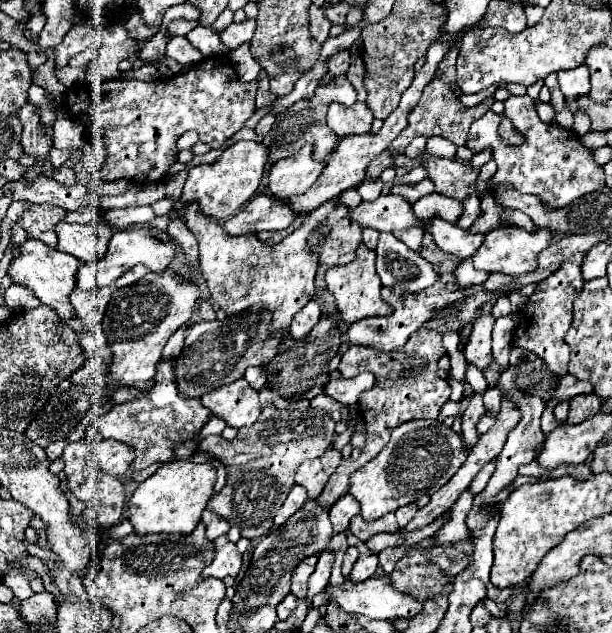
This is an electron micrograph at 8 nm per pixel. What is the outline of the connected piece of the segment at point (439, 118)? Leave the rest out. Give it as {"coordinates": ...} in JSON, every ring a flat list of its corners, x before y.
{"coordinates":[[450,45,448,53,444,55,444,59,442,59,442,63,440,63,440,71,442,71,442,75,436,77,434,81,430,81,430,83,424,87,420,101,416,103,416,107,414,107,412,113,410,113,408,127,406,127,406,129,404,129,404,131,402,131,402,133,390,143,390,147,388,147,380,157,376,157,376,159,368,165,366,179,378,179,380,173,382,173,384,169,394,167,392,153,404,153,404,149,408,147,408,143,410,143,414,137,418,137,418,135,424,135,424,137,440,135,440,137,452,141,452,143,458,145,458,147,466,145,466,135,468,135,468,129,470,129,472,121,480,119,480,115,484,115,484,113,492,107,492,103,494,103,494,95,486,97,480,105,474,105,474,107,466,107,466,105,460,103,458,95,456,95,454,89,452,89,452,85,456,85,456,55,458,55,458,51,460,51,460,45]]}

